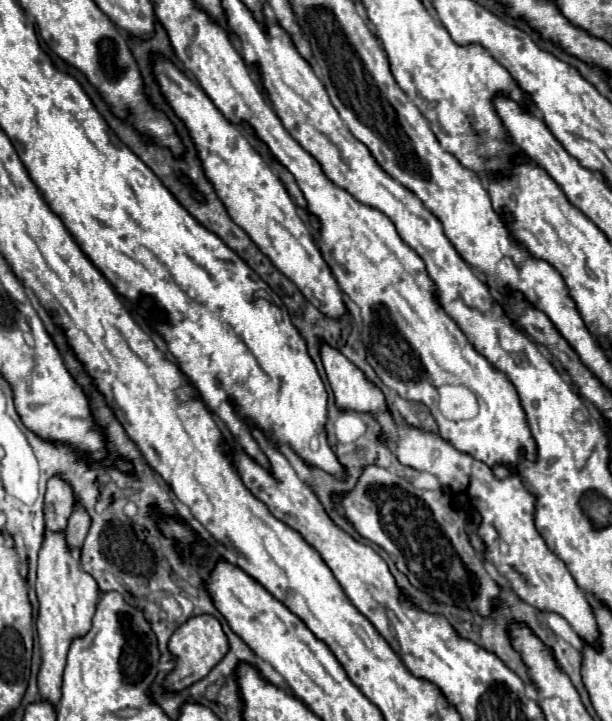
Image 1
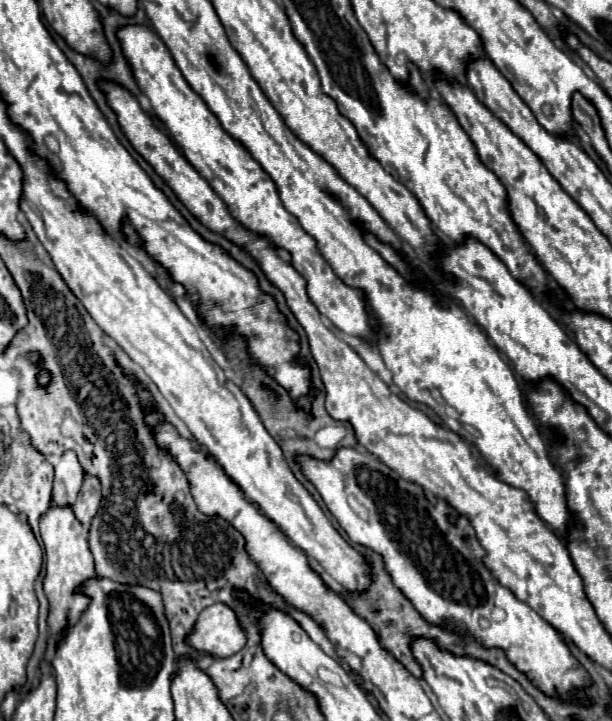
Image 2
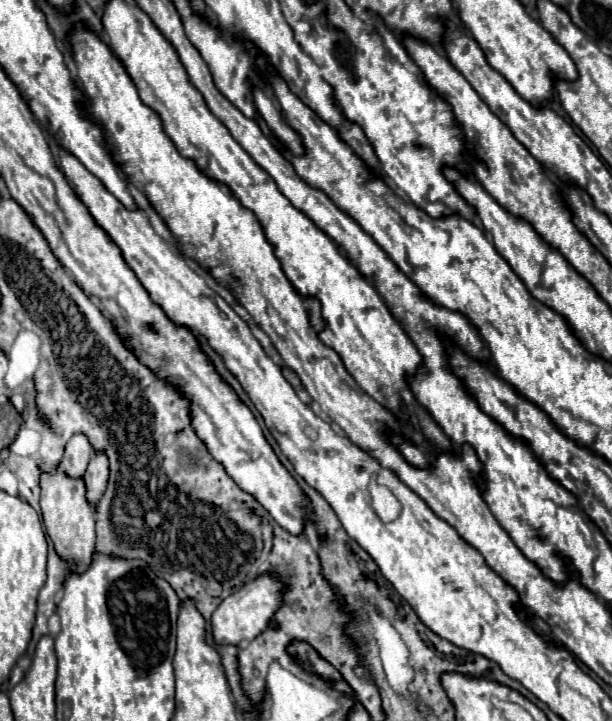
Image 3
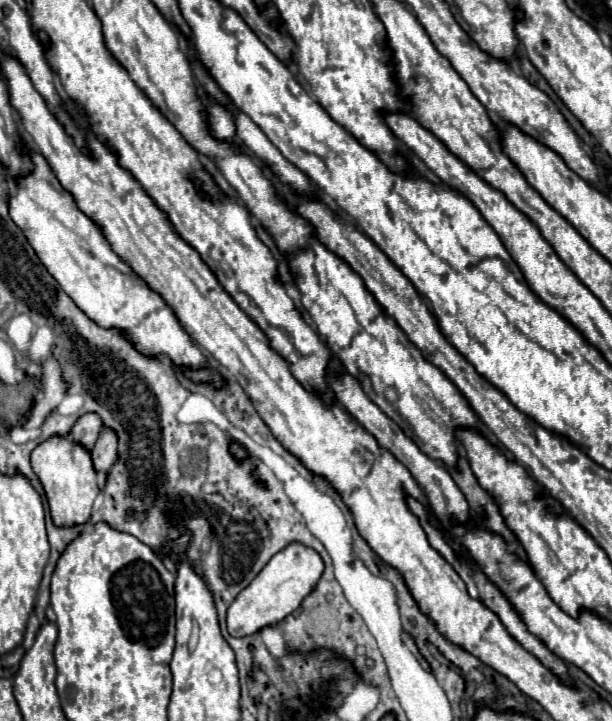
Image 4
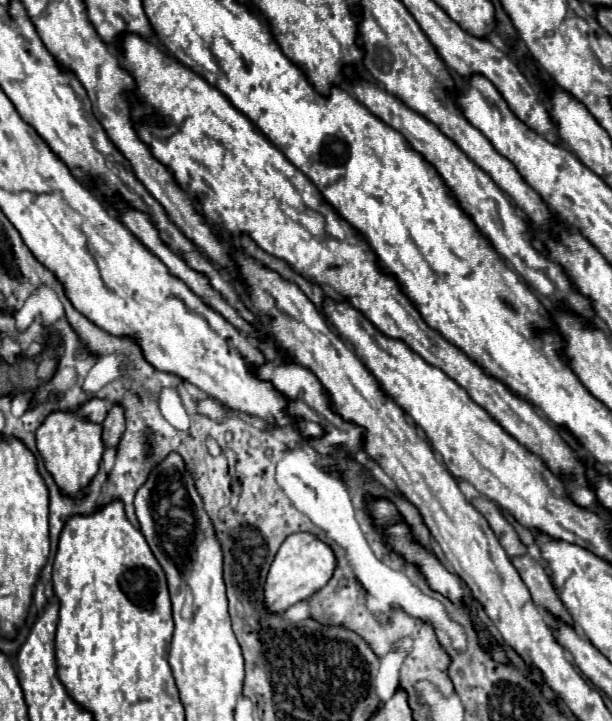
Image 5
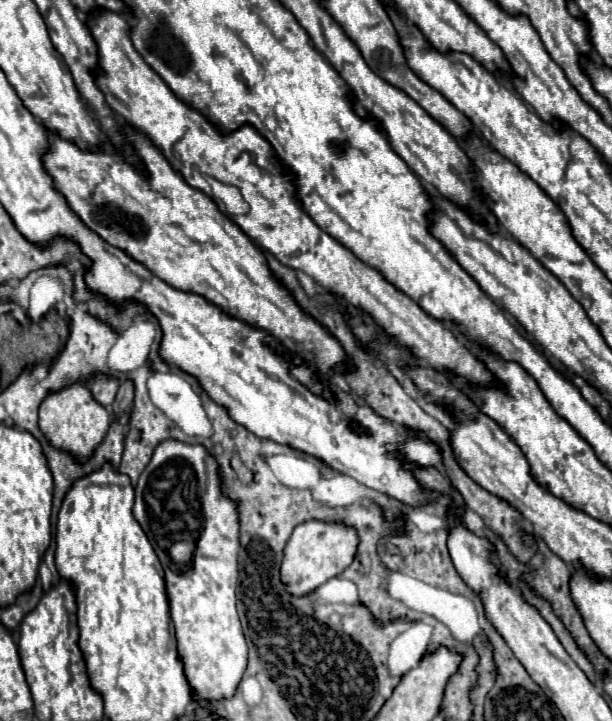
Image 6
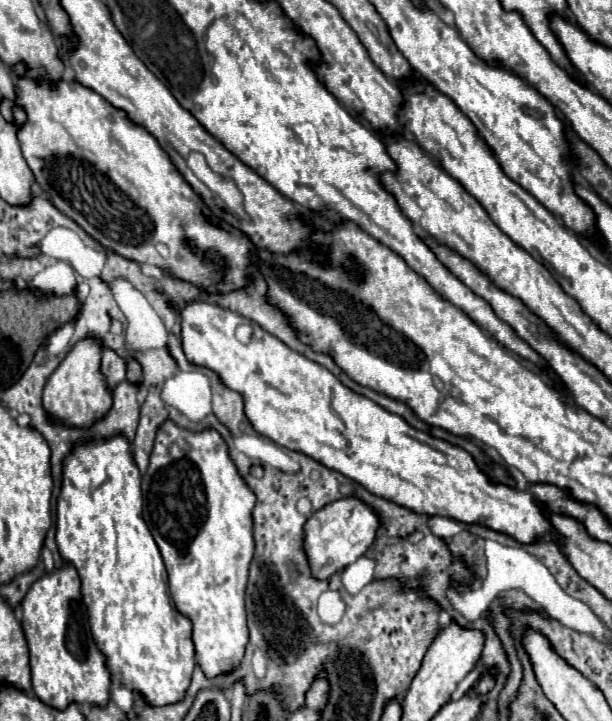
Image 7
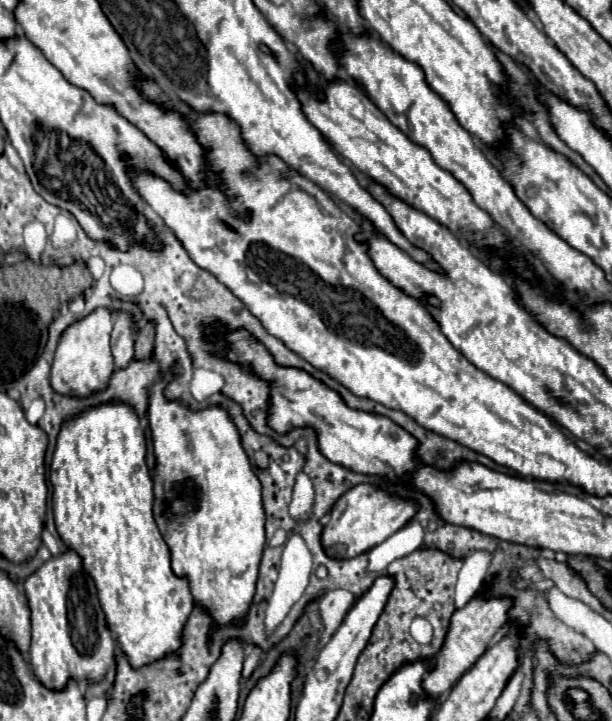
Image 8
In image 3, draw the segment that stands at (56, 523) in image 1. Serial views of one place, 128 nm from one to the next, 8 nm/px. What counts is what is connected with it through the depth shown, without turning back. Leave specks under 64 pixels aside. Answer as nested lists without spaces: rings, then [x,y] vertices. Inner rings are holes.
[[[76,434],[66,444],[66,450],[60,462],[60,470],[66,476],[84,476],[90,456],[92,456],[92,446],[88,438],[82,434]]]

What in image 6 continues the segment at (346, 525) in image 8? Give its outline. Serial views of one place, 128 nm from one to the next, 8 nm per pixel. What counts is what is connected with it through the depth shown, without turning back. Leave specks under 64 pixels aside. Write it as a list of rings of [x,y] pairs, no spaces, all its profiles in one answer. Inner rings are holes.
[[[318,520],[304,522],[294,528],[290,540],[284,548],[284,560],[280,566],[280,582],[292,596],[306,596],[308,592],[316,590],[330,578],[338,576],[348,568],[348,564],[354,560],[358,546],[358,536],[354,528],[348,528],[344,524],[326,524]]]

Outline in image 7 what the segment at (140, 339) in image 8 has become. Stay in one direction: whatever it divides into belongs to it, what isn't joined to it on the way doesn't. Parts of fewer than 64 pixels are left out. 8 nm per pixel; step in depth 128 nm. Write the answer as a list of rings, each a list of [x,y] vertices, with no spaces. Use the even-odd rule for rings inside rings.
[[[130,358],[130,360],[128,360],[128,368],[126,368],[126,380],[128,380],[130,384],[138,384],[138,382],[142,380],[142,368],[140,368],[138,360],[134,360],[134,358]]]

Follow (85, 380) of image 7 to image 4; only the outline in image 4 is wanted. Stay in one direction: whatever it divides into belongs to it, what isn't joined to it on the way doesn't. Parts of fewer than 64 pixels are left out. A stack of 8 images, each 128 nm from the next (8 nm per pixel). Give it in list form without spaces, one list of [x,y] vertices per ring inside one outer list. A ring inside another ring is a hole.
[[[54,436],[34,448],[30,464],[44,488],[52,522],[56,526],[68,526],[68,528],[86,524],[90,520],[94,498],[100,492],[98,474],[92,468],[90,452],[84,450],[80,444],[74,444],[70,436]]]

